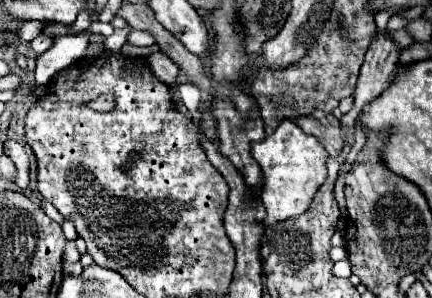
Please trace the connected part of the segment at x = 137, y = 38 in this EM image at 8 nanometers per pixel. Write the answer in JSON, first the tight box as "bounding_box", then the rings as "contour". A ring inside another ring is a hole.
{"bounding_box":[127,30,153,48],"contour":[[[131,30],[131,34],[127,36],[127,44],[131,44],[131,46],[141,46],[141,48],[149,48],[149,46],[153,46],[153,36],[149,36],[147,32]]]}

